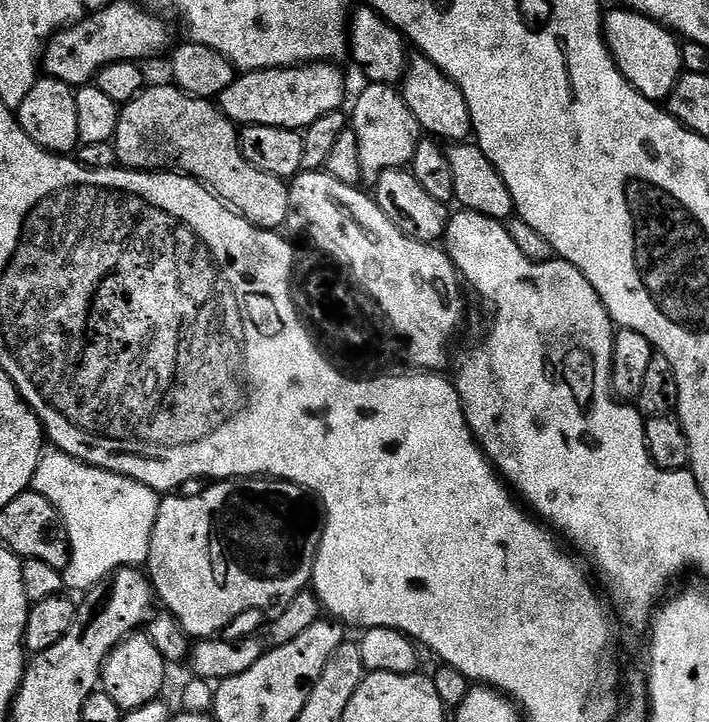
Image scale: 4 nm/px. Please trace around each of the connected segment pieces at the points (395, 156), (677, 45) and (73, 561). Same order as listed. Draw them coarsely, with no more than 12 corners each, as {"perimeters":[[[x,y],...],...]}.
{"perimeters":[[[369,83],[350,111],[362,162],[375,185],[407,169],[422,139],[391,84]],[[621,6],[604,18],[618,70],[647,100],[682,75],[681,41]],[[45,451],[31,491],[58,510],[65,589],[147,561],[153,488]]]}

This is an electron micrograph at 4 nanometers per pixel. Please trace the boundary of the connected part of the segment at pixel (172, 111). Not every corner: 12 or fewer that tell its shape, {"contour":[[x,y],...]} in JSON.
{"contour":[[168,82],[121,107],[117,161],[191,176],[255,228],[289,185],[212,100]]}

